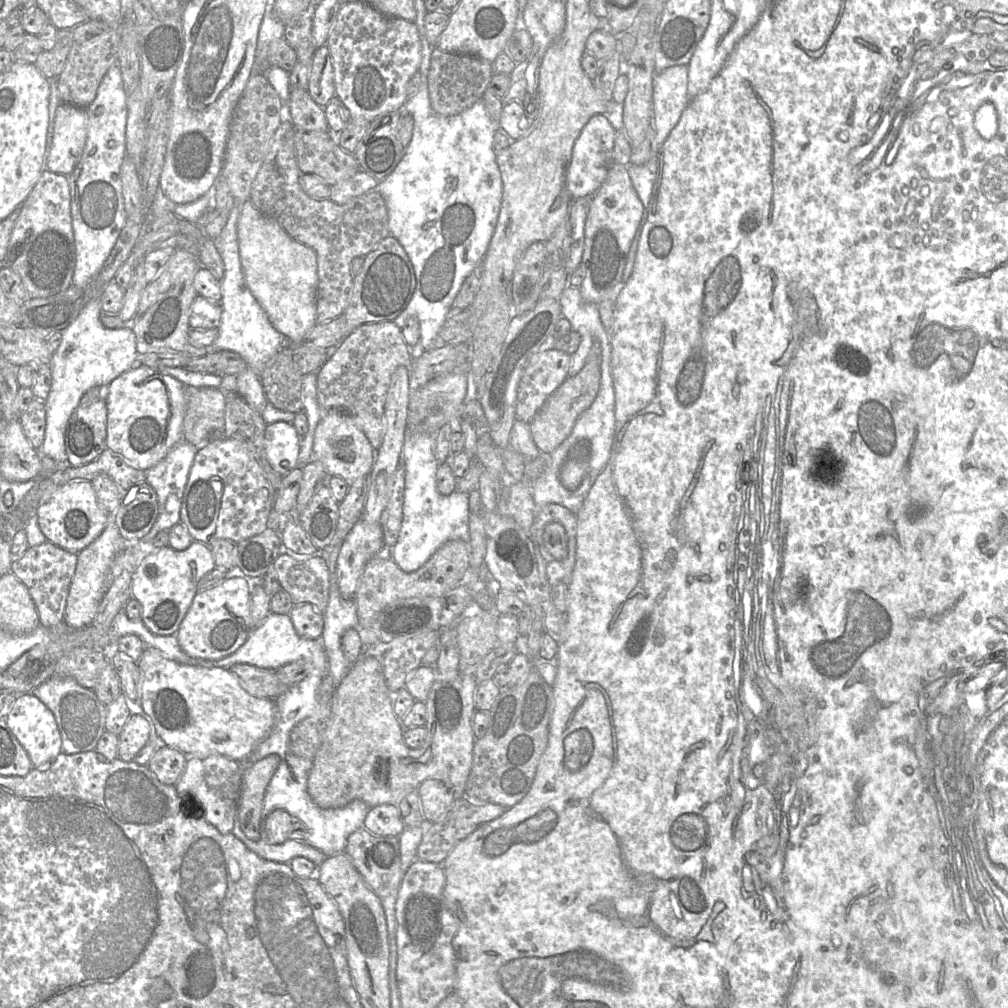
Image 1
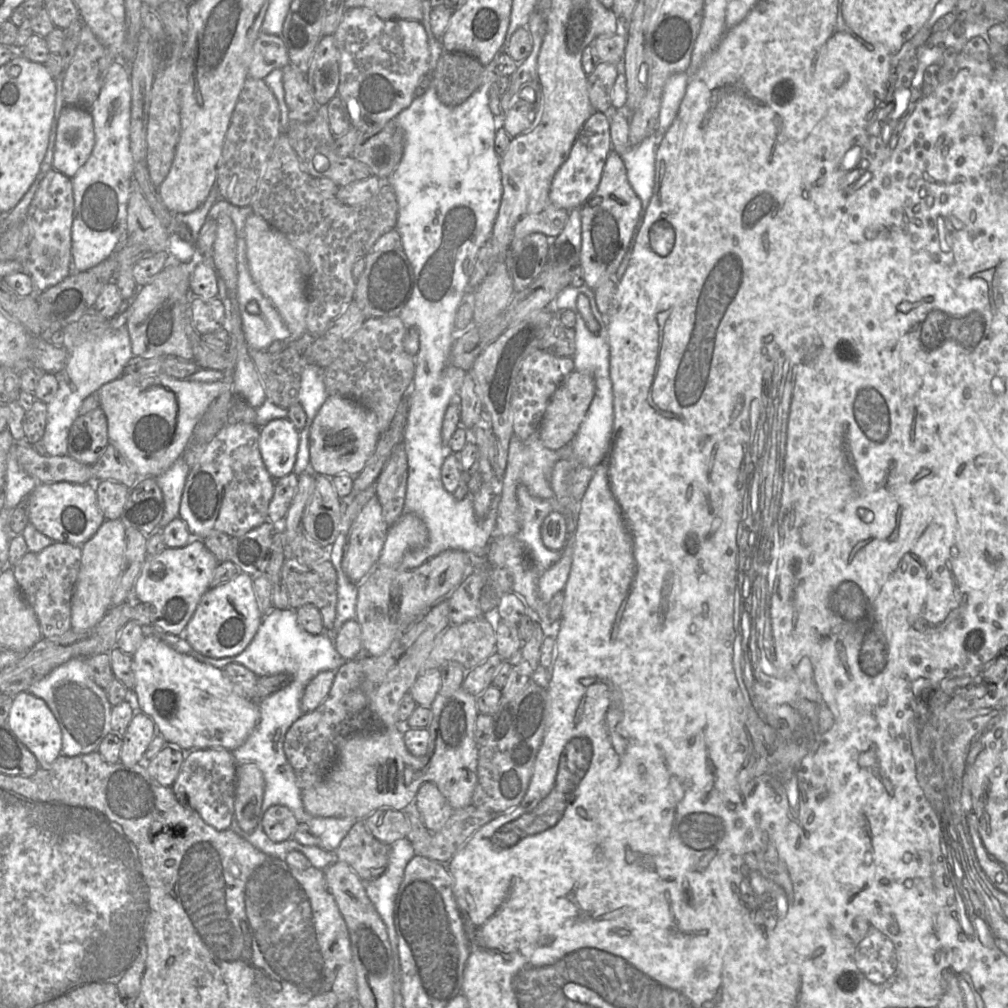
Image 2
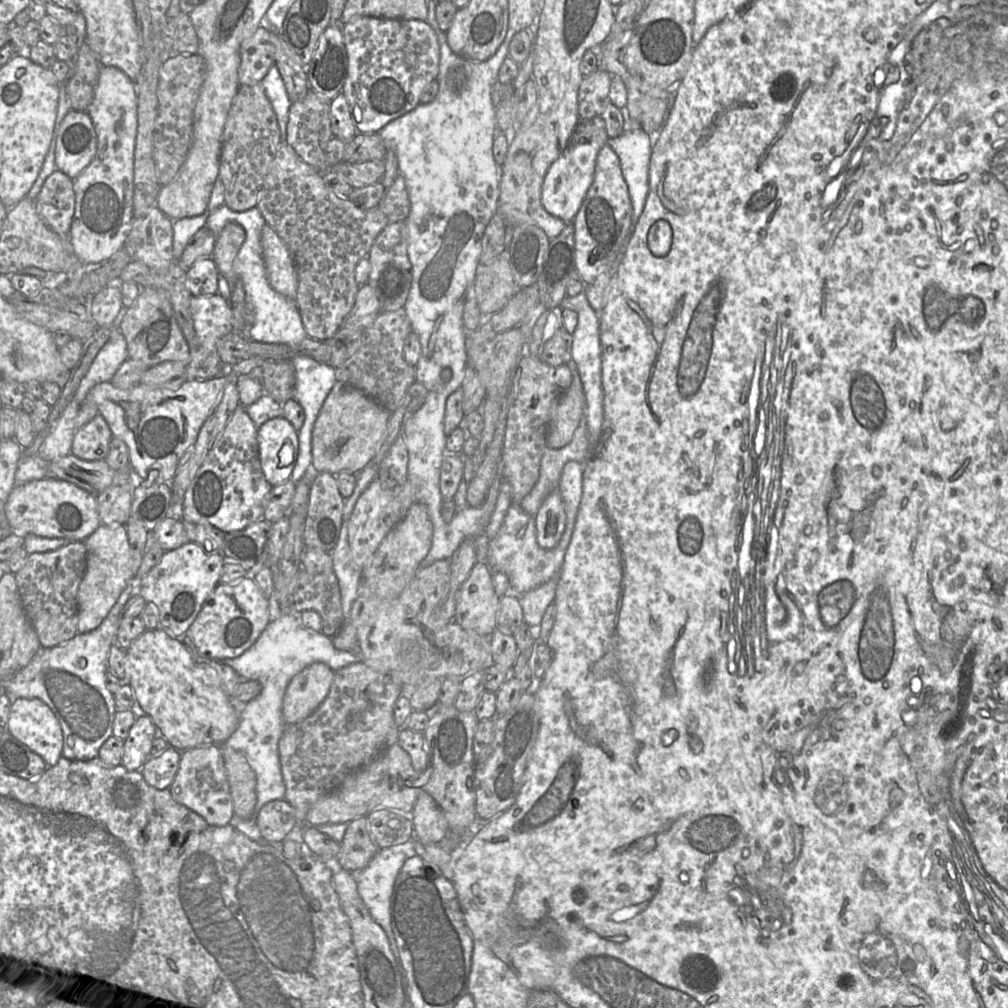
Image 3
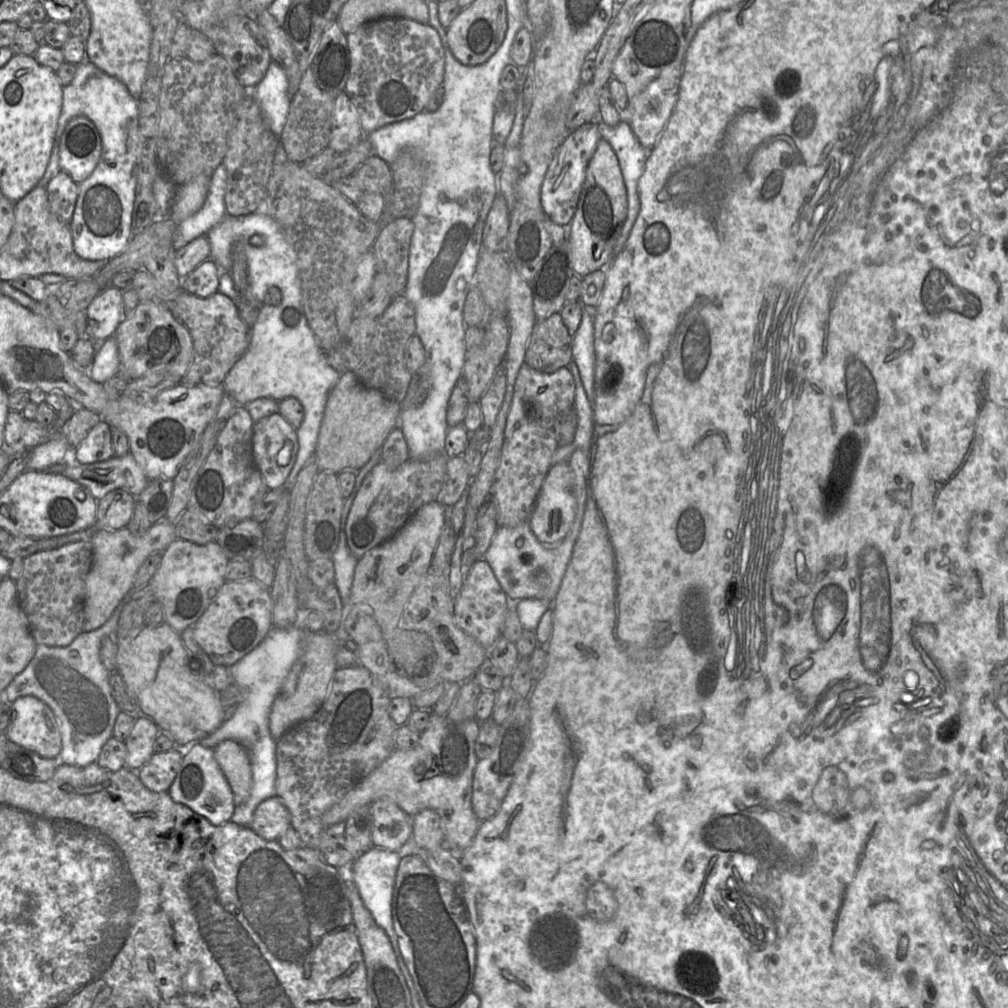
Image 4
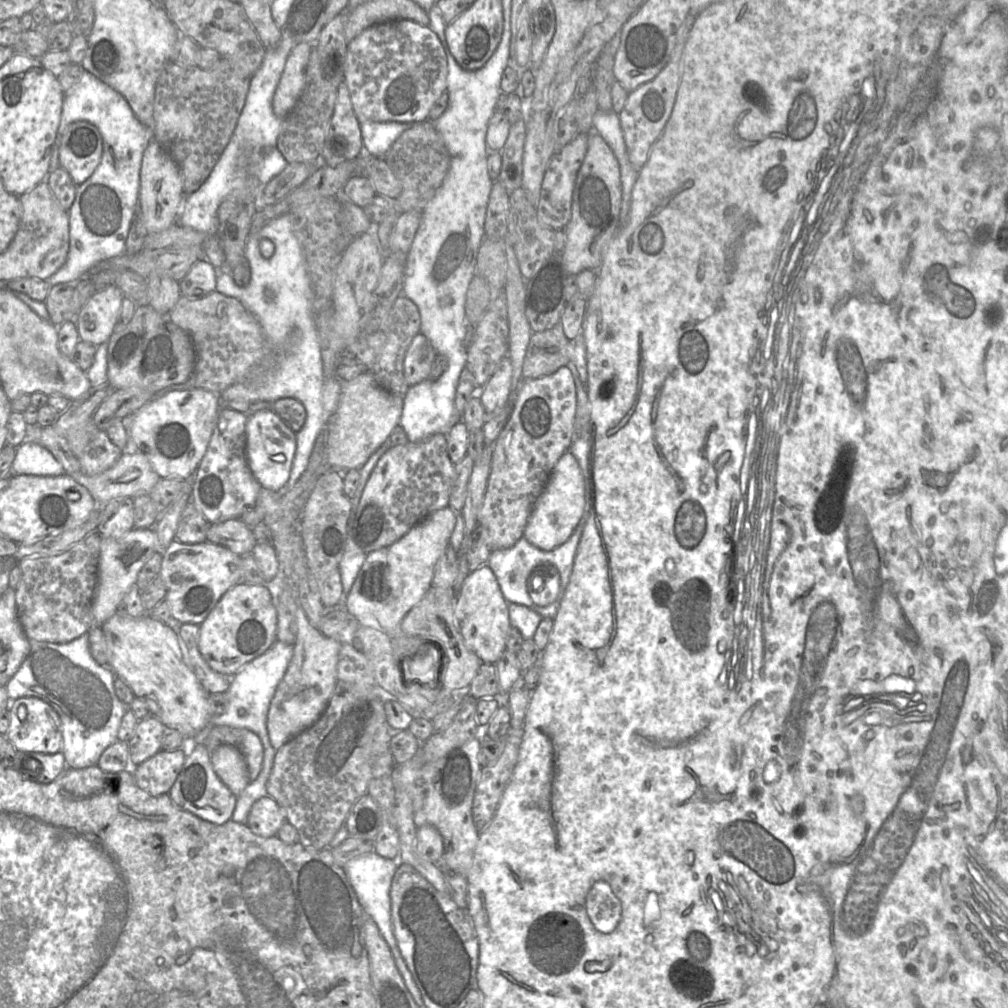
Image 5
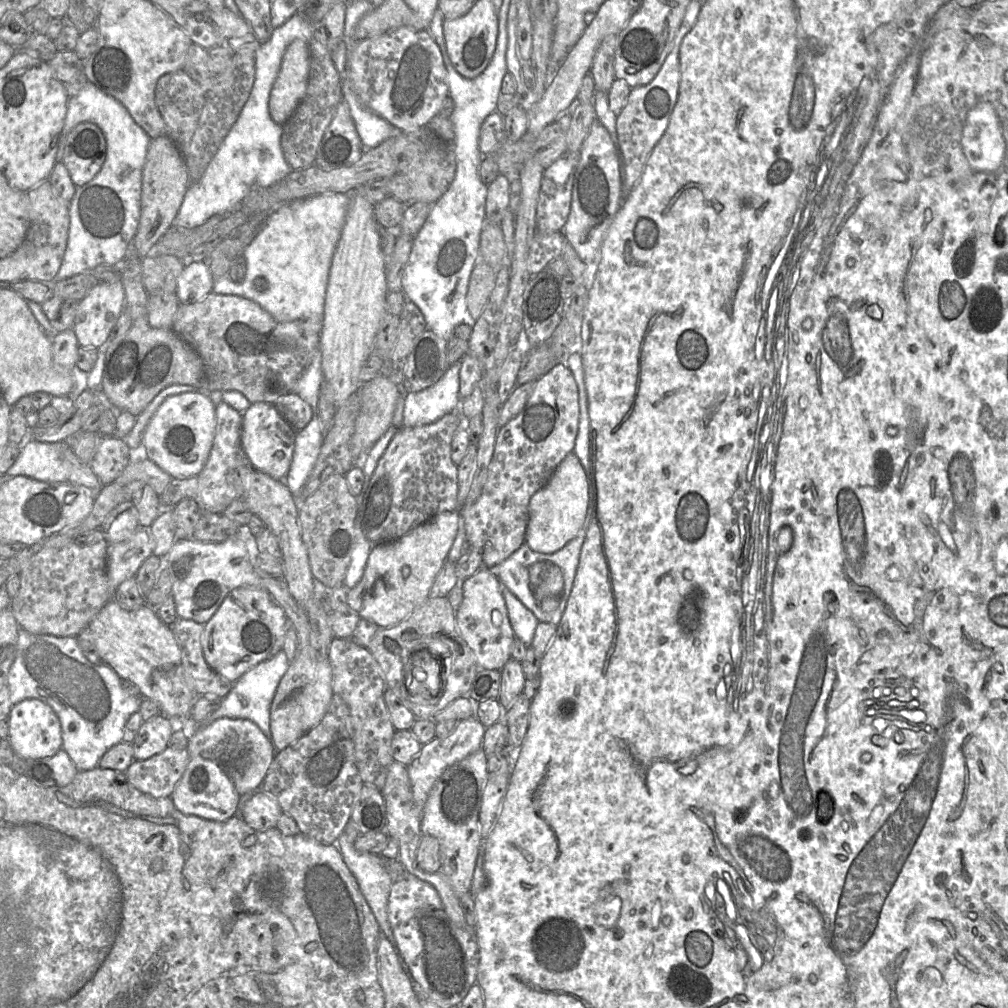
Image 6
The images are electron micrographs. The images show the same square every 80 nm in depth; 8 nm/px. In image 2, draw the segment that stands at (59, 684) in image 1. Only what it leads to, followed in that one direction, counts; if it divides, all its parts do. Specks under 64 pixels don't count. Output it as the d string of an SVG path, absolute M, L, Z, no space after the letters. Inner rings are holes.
M87 657L70 659L27 692L43 699L57 719L62 732L62 755L74 757L97 751L101 741L111 732L112 705L105 690L89 675Z

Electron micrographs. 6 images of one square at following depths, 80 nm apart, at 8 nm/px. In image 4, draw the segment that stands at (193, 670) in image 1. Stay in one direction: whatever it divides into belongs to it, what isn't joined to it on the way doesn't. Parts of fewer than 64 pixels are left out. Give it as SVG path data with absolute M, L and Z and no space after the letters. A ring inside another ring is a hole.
M167 623L158 626L144 624L138 631L124 639L117 639L116 672L118 672L128 692L139 701L142 715L152 719L161 733L168 734L176 746L184 746L190 741L200 741L214 732L225 721L225 709L220 694L208 686L199 675L188 668L188 654L180 639L180 633Z

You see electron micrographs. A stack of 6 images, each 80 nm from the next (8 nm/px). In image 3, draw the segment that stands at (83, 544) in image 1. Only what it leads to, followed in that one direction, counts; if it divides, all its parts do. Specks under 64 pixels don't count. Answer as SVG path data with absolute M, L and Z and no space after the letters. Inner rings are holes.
M46 477L15 485L4 506L13 534L84 541L101 524L96 495L65 480Z

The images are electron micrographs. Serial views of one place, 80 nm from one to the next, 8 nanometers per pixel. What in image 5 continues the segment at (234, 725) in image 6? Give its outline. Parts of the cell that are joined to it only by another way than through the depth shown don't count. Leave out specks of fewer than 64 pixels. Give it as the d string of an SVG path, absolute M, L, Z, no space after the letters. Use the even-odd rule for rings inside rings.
M215 726L210 731L204 745L212 752L218 746L228 744L236 747L244 756L250 781L259 775L264 756L260 738L245 728Z

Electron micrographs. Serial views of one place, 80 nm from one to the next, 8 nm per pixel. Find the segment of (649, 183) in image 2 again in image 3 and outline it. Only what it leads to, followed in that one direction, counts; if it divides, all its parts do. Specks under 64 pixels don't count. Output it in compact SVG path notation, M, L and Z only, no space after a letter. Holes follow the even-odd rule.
M627 128L622 135L608 139L607 143L619 157L633 208L629 233L613 264L620 265L622 262L638 220L644 210L649 192L649 168L652 148L659 135L660 130L655 134L648 134L642 128Z

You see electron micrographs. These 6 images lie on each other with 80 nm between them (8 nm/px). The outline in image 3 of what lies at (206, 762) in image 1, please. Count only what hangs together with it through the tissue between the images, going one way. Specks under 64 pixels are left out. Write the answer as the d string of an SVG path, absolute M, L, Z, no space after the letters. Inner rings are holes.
M207 745L180 752L182 754L179 769L169 788L173 799L196 812L212 826L229 824L234 815L234 807L222 747Z

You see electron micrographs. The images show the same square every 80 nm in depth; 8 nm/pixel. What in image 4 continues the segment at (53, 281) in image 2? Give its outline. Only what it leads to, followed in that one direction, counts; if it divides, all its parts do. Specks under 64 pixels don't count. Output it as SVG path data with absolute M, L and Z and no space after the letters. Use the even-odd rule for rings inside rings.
M60 170L47 185L51 211L68 225L73 217L78 197L78 185L63 170Z

